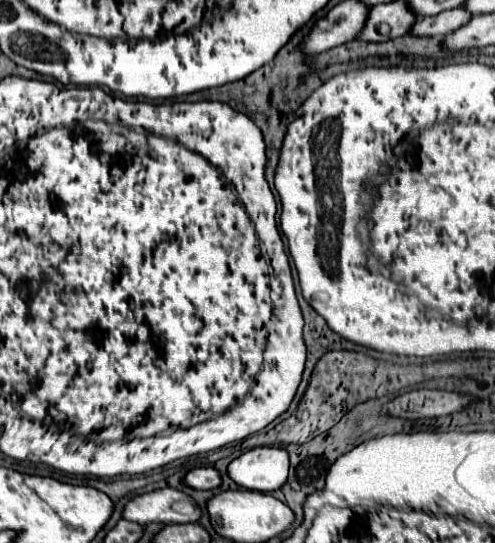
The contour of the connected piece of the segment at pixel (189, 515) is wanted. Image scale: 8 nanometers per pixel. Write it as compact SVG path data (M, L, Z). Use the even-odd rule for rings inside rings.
M163 488L147 492L129 500L123 508L123 520L127 522L163 522L163 524L185 524L197 522L201 510L187 494L175 488Z

